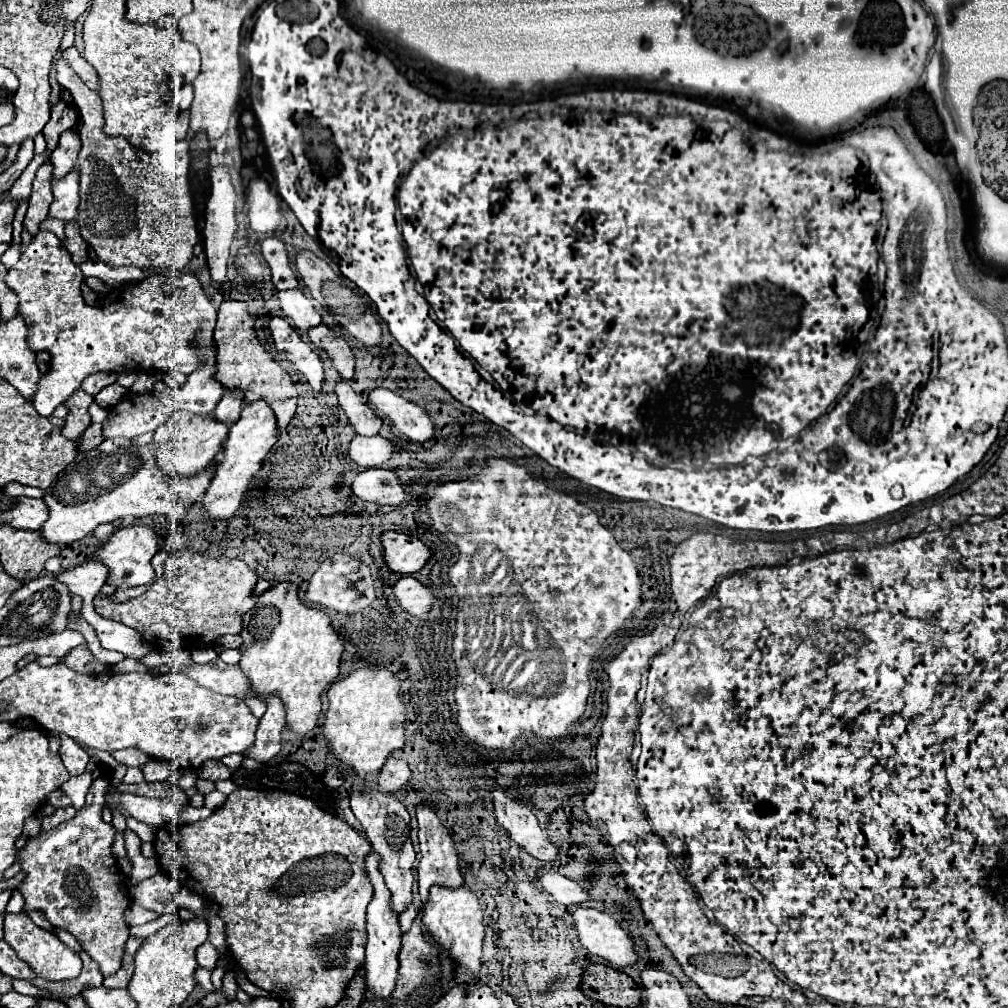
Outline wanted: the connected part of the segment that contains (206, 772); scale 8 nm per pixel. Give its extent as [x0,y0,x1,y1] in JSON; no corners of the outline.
[197,760,231,780]

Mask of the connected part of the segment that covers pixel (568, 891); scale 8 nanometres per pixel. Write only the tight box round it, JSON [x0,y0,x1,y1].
[537,866,591,906]

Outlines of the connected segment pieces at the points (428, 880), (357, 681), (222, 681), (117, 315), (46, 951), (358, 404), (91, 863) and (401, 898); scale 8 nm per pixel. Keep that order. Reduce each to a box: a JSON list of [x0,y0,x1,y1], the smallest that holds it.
[[417,802,463,902],[323,668,405,782],[181,660,255,698],[7,232,217,418],[3,912,81,980],[335,382,383,436],[17,778,131,974],[351,788,415,914]]

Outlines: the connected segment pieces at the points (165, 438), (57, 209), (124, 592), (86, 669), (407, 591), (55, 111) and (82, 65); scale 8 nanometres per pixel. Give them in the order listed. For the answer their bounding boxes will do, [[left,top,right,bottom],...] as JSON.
[[155,412,227,476],[51,170,79,222],[111,584,151,603],[65,644,107,674],[393,576,437,616],[43,102,79,150],[63,46,99,90]]

